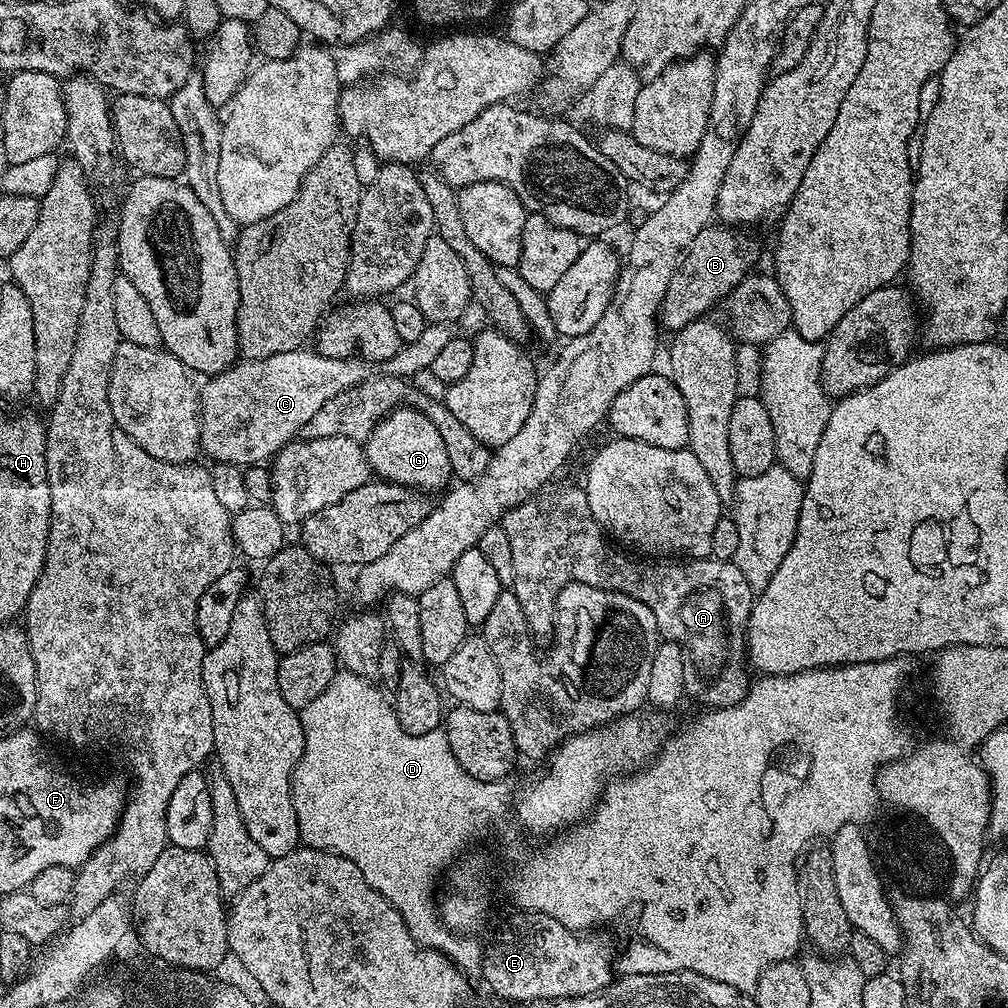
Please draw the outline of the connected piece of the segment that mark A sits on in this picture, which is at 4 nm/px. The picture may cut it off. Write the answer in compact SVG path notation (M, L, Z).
M580 486L566 489L557 498L556 505L548 512L548 520L524 520L520 524L520 514L516 510L505 512L502 527L506 530L506 538L510 538L512 556L516 563L515 594L522 606L522 614L526 614L528 631L533 637L551 637L556 626L556 599L567 584L585 584L598 586L602 590L614 590L630 598L638 598L642 606L650 606L650 614L654 614L661 637L683 648L691 671L692 668L696 671L696 676L689 675L684 681L684 690L689 697L693 696L698 703L705 704L703 707L708 710L729 708L744 701L744 695L750 687L749 669L746 667L746 637L754 593L735 562L688 558L683 562L647 564L644 560L631 560L630 557L623 556L628 554L613 547L594 514L590 514L590 502L586 502L586 494Z

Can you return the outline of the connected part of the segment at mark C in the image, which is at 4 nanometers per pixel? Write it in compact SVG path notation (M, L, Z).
M429 324L426 330L422 330L422 334L414 342L405 344L398 350L398 354L394 354L394 358L382 361L381 364L372 364L369 360L361 360L359 358L349 358L343 360L342 358L330 358L329 356L320 355L319 351L311 350L307 347L295 348L289 352L282 354L274 354L270 358L262 358L261 360L245 360L241 359L239 362L232 365L231 368L225 372L218 372L215 376L205 379L202 387L199 389L200 394L200 446L203 455L209 456L209 461L218 464L239 464L241 466L249 465L263 465L265 462L271 461L276 453L281 448L291 444L293 440L297 439L303 433L306 422L310 422L310 418L314 418L314 414L318 414L318 410L322 410L322 406L326 406L326 402L330 398L334 398L334 394L342 394L342 390L350 390L350 386L358 386L362 382L366 382L375 376L403 376L405 378L412 378L418 370L431 368L434 362L434 357L442 351L446 346L446 342L450 342L454 335L453 329L447 324Z

